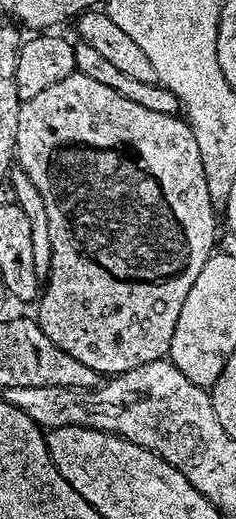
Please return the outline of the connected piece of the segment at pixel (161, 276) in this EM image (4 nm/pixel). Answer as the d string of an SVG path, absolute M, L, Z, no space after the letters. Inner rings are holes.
M78 71L68 78L55 82L36 94L36 98L22 101L20 114L16 122L16 164L32 178L36 190L40 190L40 198L44 198L44 207L48 209L48 234L52 238L52 262L50 274L45 277L44 287L37 301L36 319L39 326L64 350L64 354L72 354L76 362L84 362L84 366L92 366L100 374L107 377L120 372L136 370L136 366L144 366L153 360L163 359L169 353L172 334L176 330L176 318L180 318L180 309L184 307L184 298L188 298L188 290L192 290L192 282L204 270L204 262L215 251L214 235L220 232L220 220L214 217L216 201L208 190L208 182L204 174L204 166L200 158L200 146L196 146L194 131L189 123L177 115L160 114L156 110L148 110L124 98L112 90L112 86L103 86Z

